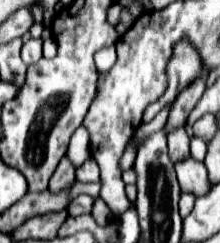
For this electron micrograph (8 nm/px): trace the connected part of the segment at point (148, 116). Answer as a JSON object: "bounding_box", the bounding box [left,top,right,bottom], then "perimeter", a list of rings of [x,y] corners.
{"bounding_box":[143,39,201,123],"perimeter":[[[181,39],[181,43],[177,43],[177,47],[173,47],[173,55],[169,59],[167,89],[157,101],[153,101],[145,109],[143,123],[151,121],[163,109],[163,105],[171,103],[177,97],[177,93],[183,87],[187,87],[199,73],[201,73],[201,61],[197,55],[197,47],[193,47],[193,43],[189,43],[189,39]]]}

